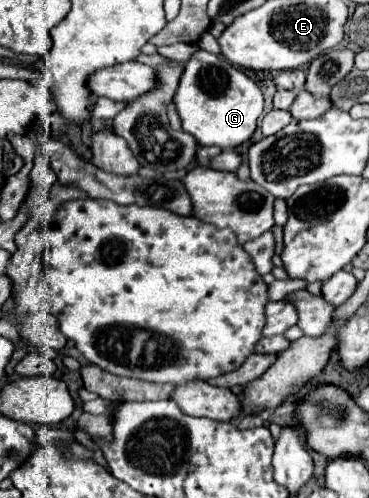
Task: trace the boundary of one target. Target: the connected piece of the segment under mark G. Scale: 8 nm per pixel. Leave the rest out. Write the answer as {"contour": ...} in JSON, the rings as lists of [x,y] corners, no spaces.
{"contour":[[[199,50],[185,64],[185,72],[179,80],[173,104],[177,108],[183,130],[193,134],[201,146],[235,148],[253,136],[263,112],[263,94],[247,74],[233,68],[231,62],[221,54],[217,56]]]}

